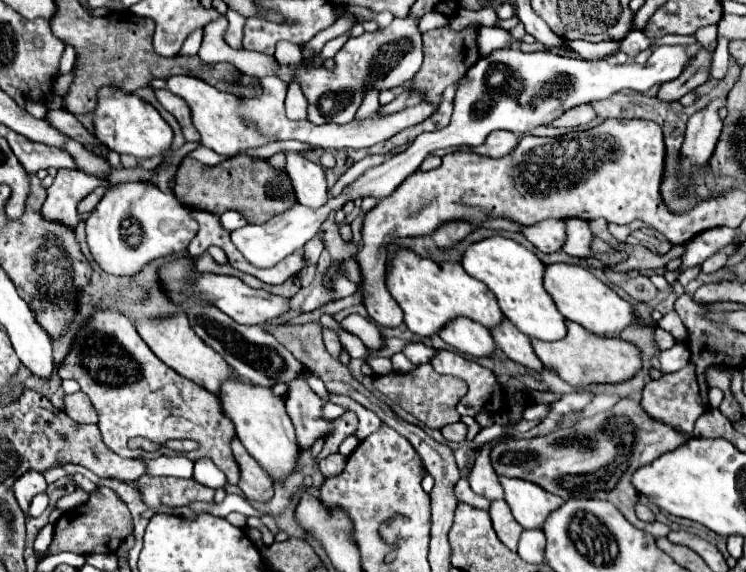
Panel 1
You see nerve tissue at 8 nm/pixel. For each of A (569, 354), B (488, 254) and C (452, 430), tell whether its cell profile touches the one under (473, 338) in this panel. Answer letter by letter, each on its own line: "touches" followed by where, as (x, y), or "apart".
A: apart
B: apart
C: apart

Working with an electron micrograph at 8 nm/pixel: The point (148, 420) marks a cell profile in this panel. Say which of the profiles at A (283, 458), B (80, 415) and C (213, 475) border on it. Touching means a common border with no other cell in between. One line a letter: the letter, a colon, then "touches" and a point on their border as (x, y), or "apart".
A: touches (227, 416)
B: touches (91, 403)
C: touches (215, 465)

